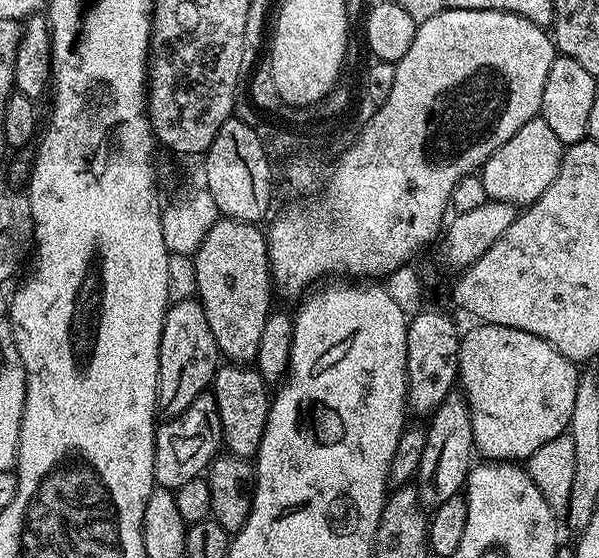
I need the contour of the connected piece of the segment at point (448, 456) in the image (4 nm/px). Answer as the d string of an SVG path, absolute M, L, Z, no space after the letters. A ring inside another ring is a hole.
M454 391L442 399L442 403L430 414L430 420L426 428L426 448L422 450L422 463L418 463L418 471L414 478L416 494L420 496L421 505L429 510L435 511L444 501L451 496L459 494L465 488L468 480L468 471L474 464L474 433L472 431L472 420L468 410L468 400L464 398L463 392Z

